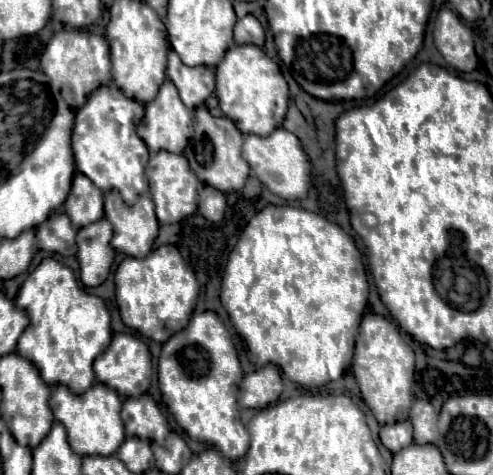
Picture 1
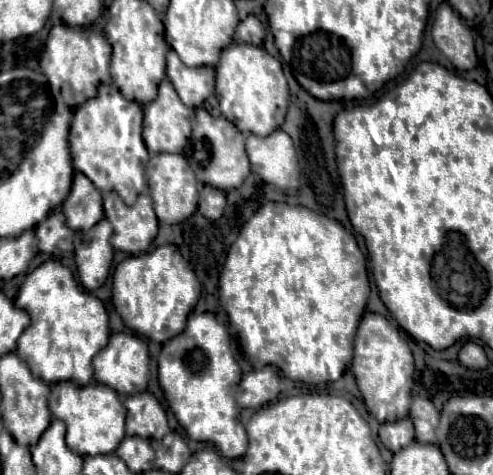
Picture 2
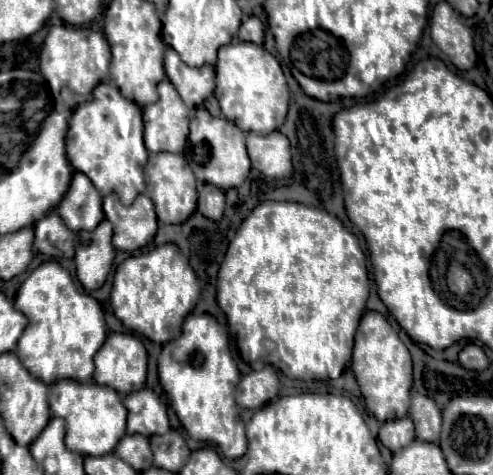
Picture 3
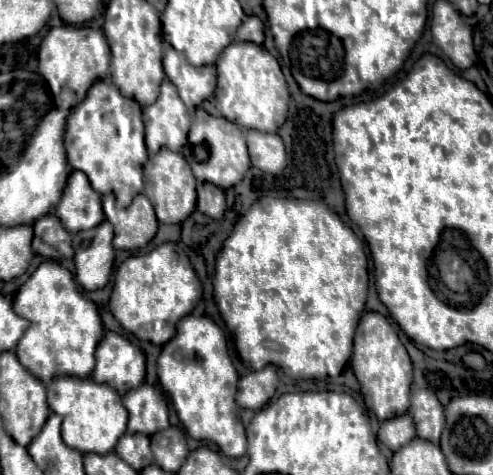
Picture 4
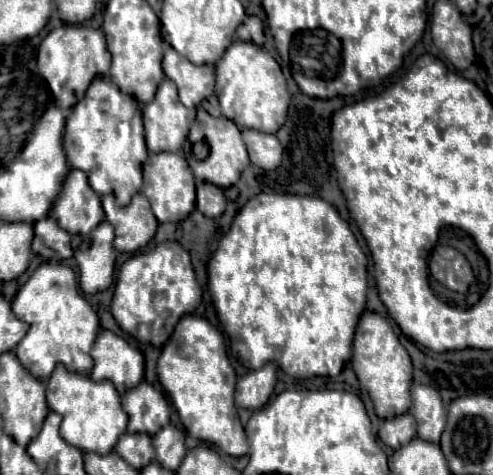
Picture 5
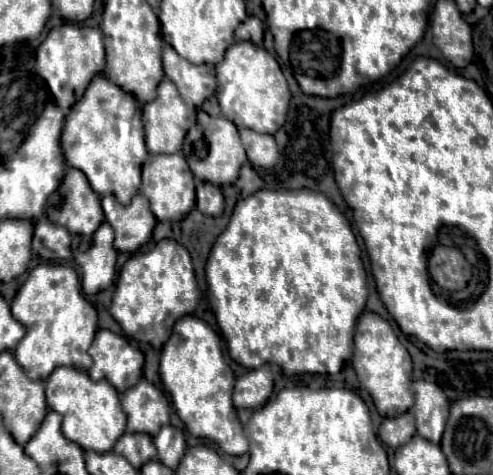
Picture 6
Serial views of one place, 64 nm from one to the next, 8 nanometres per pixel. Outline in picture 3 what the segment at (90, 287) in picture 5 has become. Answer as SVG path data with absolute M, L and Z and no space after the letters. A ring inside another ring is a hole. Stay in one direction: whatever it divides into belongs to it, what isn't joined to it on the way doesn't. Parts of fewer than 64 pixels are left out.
M102 220L92 232L80 232L76 236L76 278L88 292L104 286L114 254L112 224L108 220Z

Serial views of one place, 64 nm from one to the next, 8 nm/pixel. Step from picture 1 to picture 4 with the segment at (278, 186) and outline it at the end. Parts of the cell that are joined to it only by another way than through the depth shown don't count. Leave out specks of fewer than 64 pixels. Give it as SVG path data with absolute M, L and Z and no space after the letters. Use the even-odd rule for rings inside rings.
M246 130L246 142L252 166L268 174L278 174L286 166L286 150L278 134Z

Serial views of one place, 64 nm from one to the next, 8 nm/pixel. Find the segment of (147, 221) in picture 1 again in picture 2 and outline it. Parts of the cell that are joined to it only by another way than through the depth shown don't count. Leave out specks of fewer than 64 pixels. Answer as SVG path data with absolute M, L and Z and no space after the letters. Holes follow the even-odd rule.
M110 192L104 198L104 214L114 226L112 246L116 250L130 254L144 252L158 234L152 198L146 194L138 196L134 206L126 206L116 192Z

